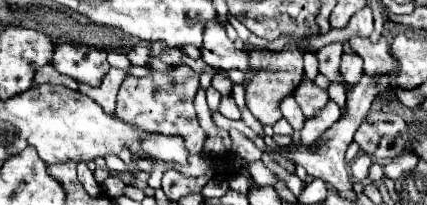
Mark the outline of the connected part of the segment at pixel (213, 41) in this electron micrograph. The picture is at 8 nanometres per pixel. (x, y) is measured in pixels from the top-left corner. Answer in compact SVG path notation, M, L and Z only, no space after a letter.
M218 23L206 25L200 51L202 59L212 67L222 67L222 69L238 67L242 71L246 71L248 67L248 55L228 39L224 27Z

